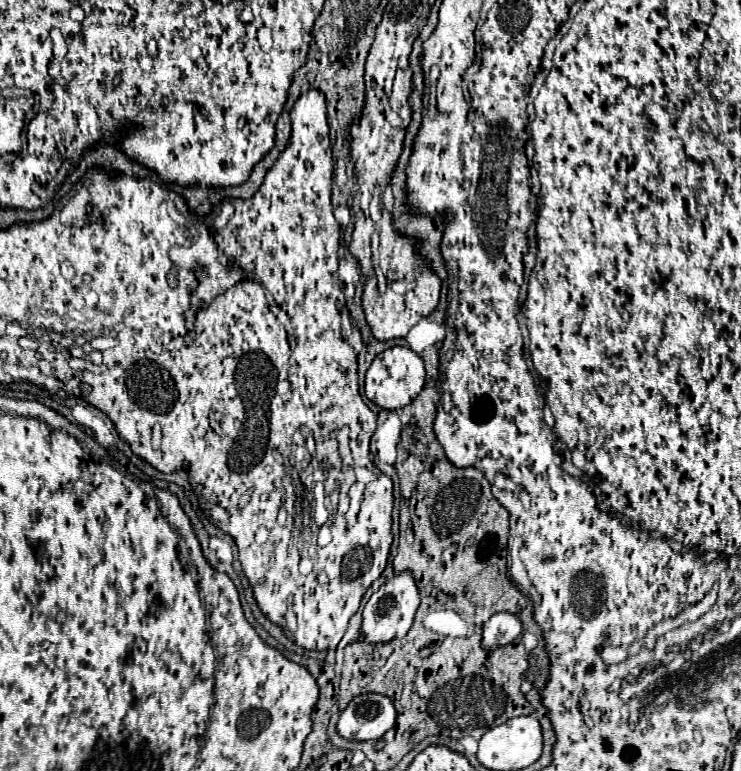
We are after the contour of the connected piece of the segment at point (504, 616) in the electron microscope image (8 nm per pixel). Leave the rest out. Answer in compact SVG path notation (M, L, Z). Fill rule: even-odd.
M508 612L494 614L482 626L482 648L488 652L502 648L502 646L514 642L520 634L522 634L522 626L520 626L520 620L516 618L516 614L508 614Z

